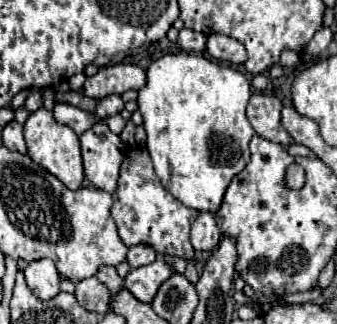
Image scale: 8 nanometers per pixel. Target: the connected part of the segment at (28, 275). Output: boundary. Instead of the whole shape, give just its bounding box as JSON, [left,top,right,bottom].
[23,259,59,301]

